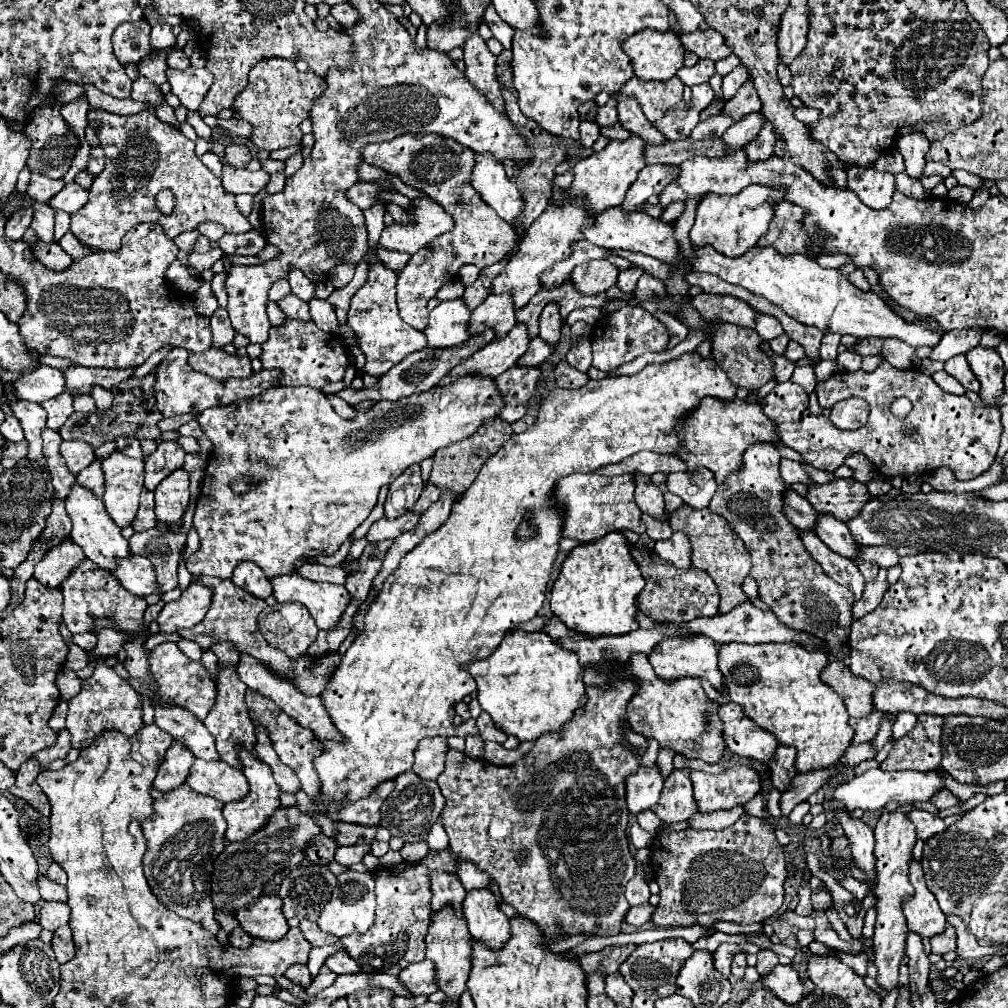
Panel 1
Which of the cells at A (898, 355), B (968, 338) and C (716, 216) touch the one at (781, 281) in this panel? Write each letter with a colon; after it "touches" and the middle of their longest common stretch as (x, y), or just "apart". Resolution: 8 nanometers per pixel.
A: touches (901, 340)
B: touches (939, 340)
C: touches (721, 252)

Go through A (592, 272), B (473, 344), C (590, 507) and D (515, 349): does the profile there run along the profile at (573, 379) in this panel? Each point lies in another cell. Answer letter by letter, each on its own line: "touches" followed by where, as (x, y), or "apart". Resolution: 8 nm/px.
A: apart
B: apart
C: apart
D: apart

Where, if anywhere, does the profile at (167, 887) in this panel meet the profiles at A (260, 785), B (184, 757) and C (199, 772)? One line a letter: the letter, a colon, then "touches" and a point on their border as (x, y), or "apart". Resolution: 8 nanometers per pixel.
A: touches (225, 821)
B: touches (169, 790)
C: touches (203, 794)

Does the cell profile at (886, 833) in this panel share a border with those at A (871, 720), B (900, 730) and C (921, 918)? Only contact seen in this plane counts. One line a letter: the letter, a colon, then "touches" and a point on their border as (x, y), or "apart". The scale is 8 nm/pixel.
A: apart
B: apart
C: touches (909, 896)

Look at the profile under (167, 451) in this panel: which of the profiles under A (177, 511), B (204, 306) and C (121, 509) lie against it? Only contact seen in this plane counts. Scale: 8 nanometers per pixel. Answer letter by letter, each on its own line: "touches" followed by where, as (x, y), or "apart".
A: touches (166, 476)
B: apart
C: touches (143, 474)

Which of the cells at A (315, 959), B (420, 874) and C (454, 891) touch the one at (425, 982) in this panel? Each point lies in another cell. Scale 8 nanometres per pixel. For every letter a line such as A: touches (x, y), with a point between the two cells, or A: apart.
A: apart
B: touches (410, 964)
C: apart

